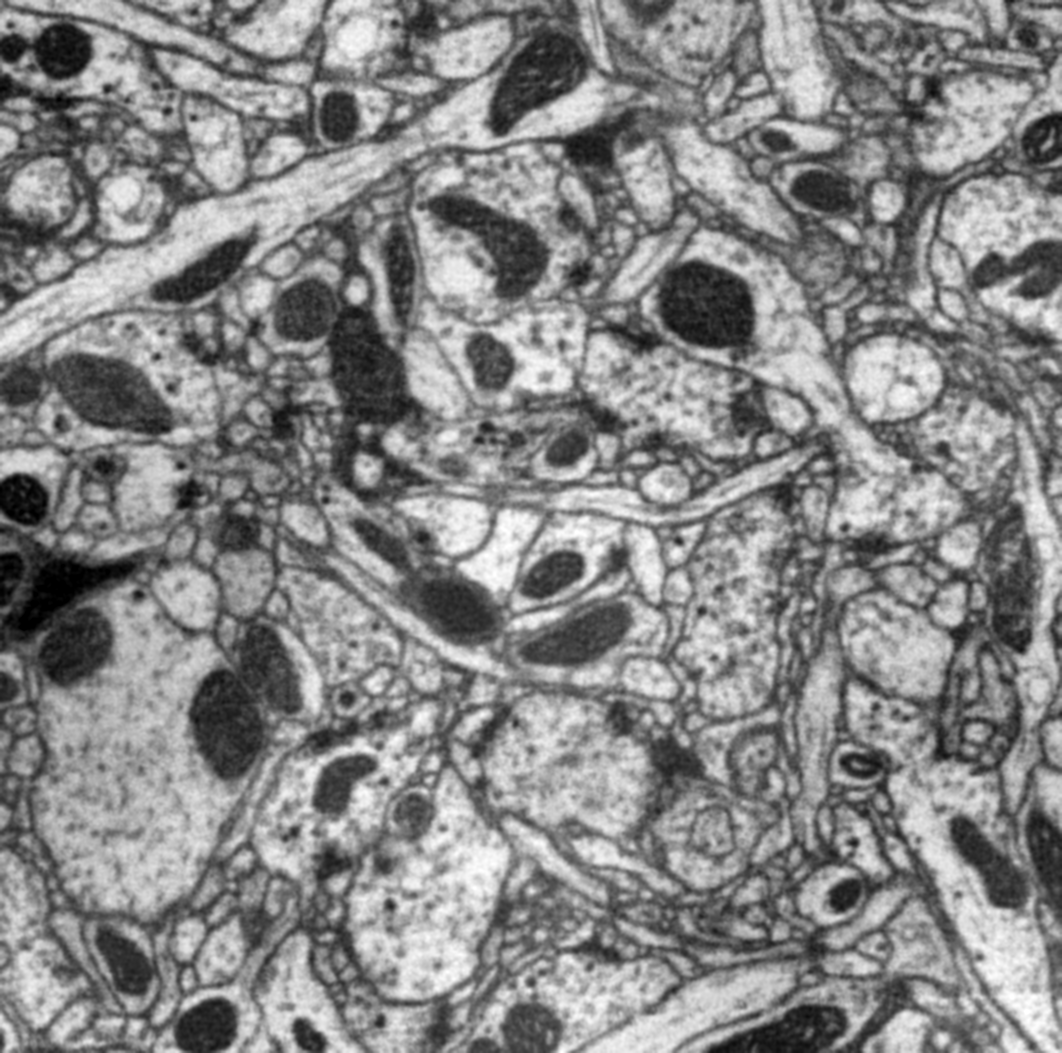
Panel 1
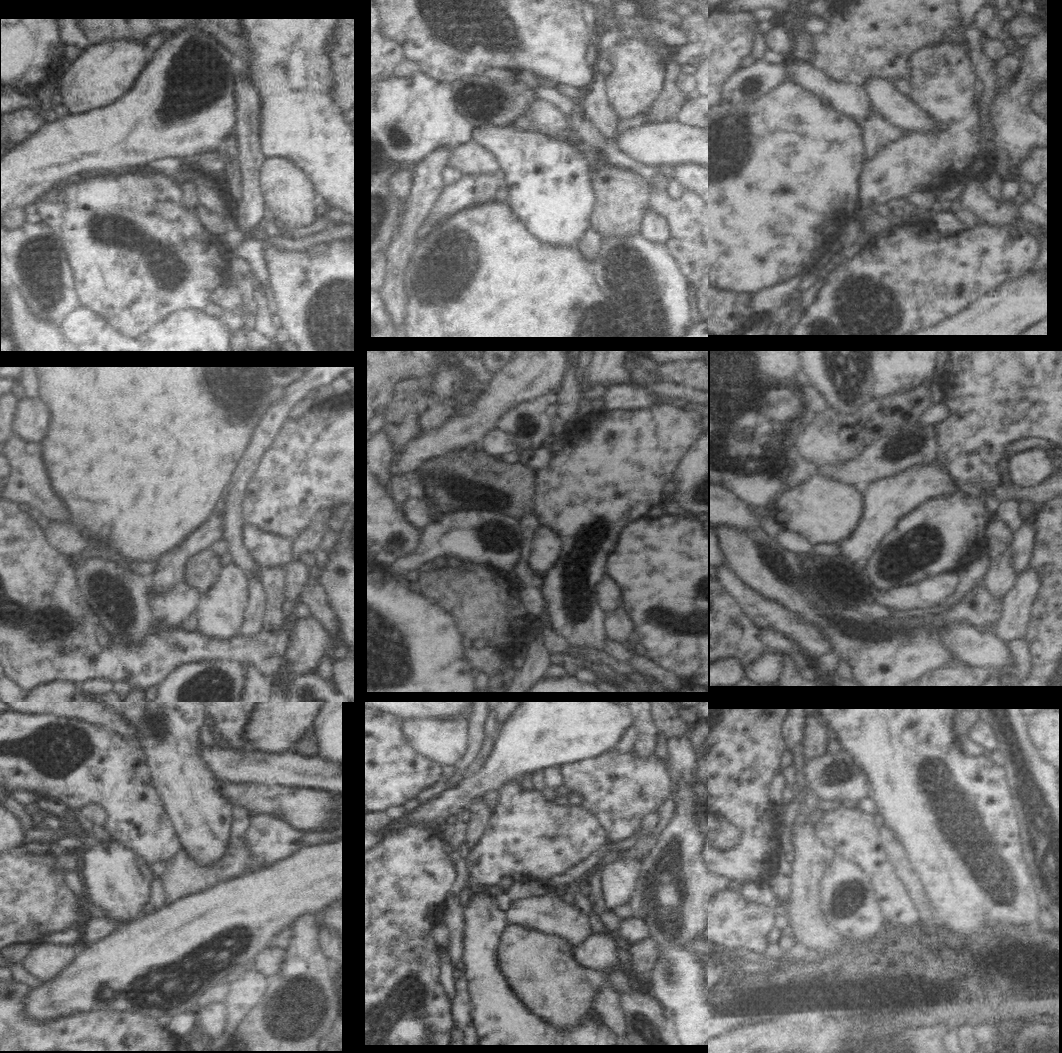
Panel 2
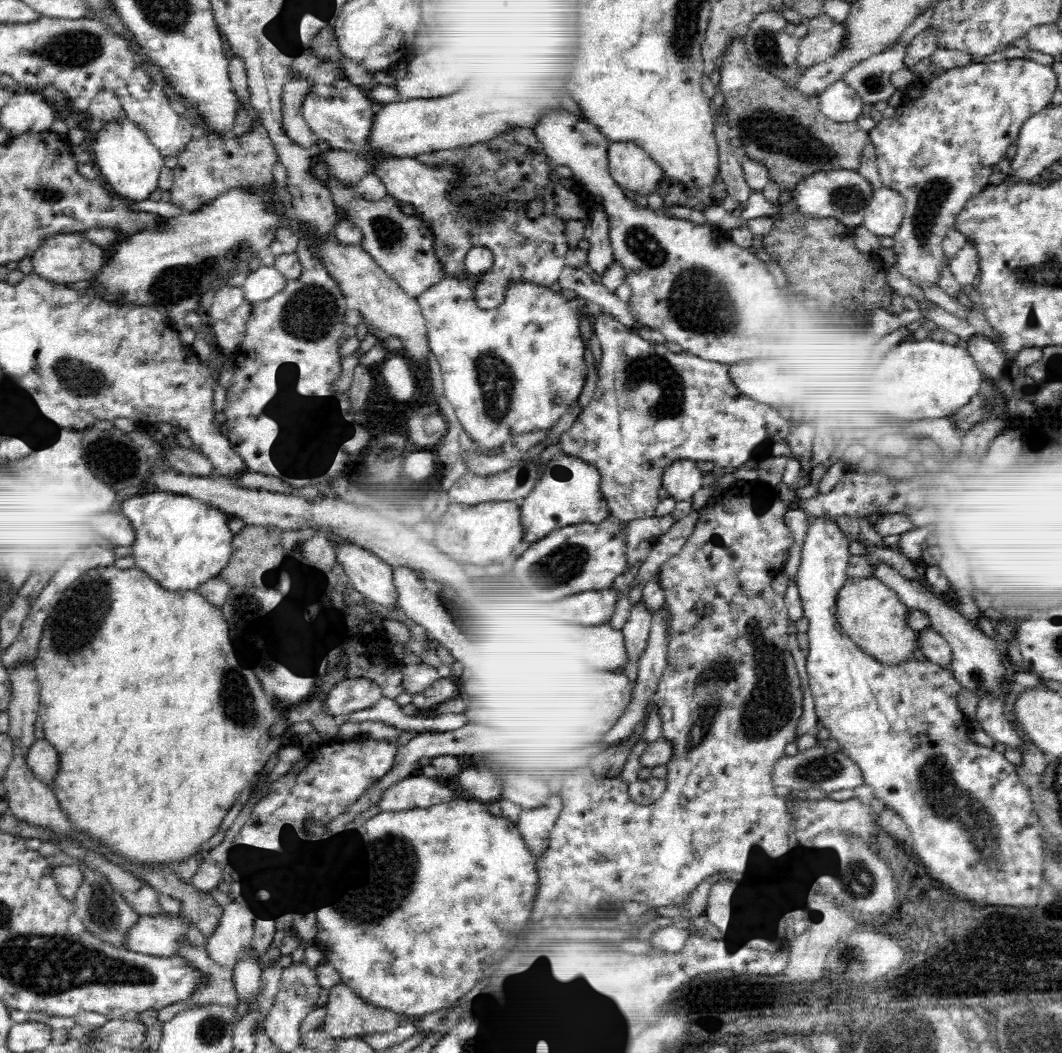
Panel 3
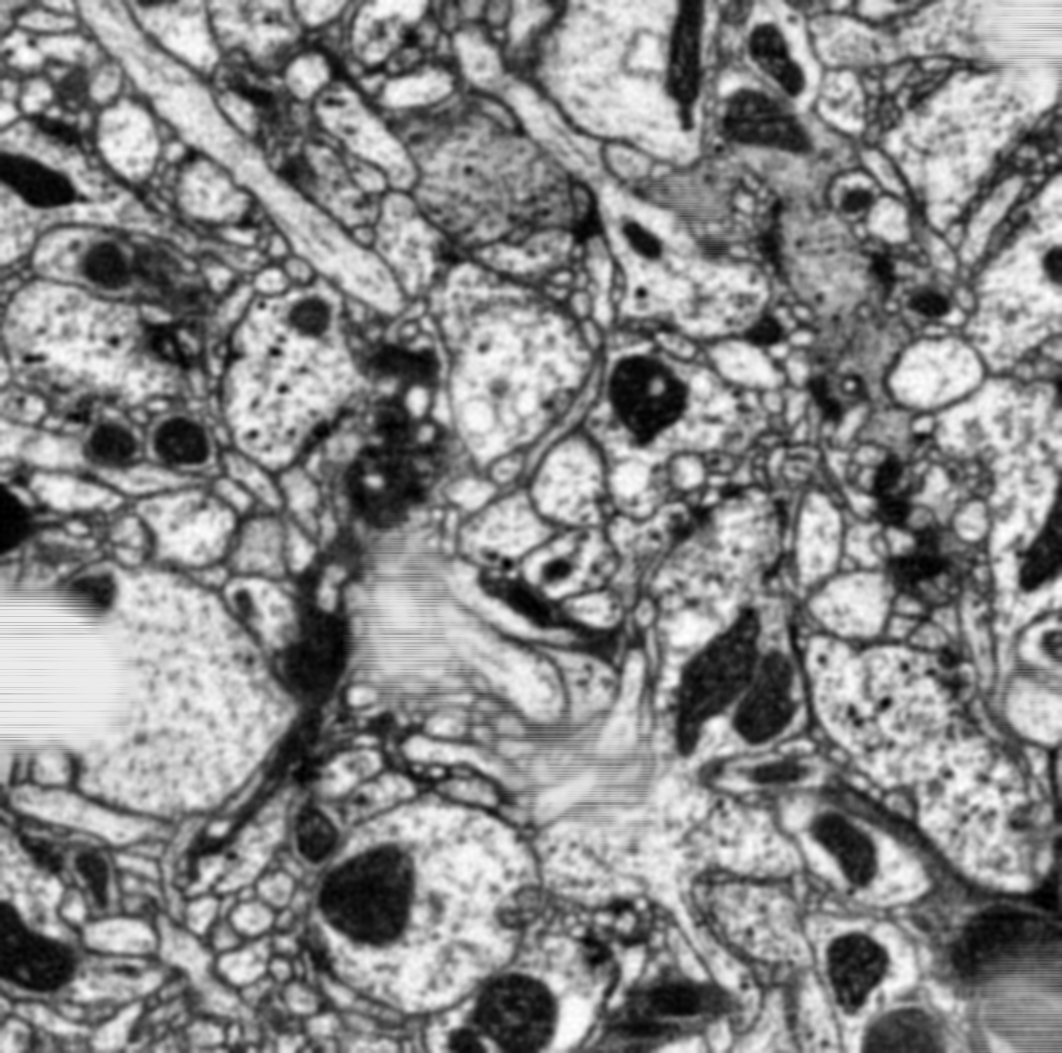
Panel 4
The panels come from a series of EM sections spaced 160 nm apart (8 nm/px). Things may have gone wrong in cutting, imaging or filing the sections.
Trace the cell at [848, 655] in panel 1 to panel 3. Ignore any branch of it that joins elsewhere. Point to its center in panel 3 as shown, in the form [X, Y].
[876, 619]

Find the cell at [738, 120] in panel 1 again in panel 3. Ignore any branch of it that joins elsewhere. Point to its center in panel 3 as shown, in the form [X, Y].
[875, 22]

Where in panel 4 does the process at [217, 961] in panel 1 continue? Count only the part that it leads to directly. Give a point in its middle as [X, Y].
[252, 919]

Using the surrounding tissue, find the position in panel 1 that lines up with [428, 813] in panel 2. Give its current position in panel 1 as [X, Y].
[771, 471]

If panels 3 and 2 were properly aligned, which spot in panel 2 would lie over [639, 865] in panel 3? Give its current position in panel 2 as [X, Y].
[978, 147]

